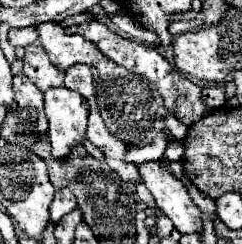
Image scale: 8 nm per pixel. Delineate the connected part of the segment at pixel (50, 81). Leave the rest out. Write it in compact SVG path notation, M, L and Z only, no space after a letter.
M34 41L34 43L26 45L24 51L26 51L26 55L24 55L24 75L28 79L32 79L34 85L40 91L64 85L62 71L58 73L58 69L50 63L50 59L46 57L46 51L42 49L40 41Z

